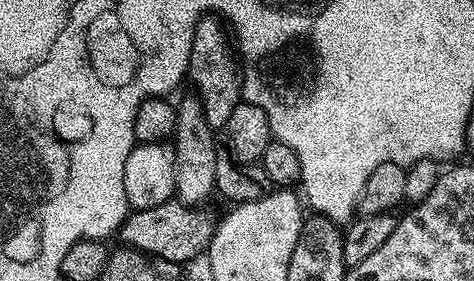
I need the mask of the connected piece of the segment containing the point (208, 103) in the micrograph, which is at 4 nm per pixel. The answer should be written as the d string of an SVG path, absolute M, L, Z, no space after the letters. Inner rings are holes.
M205 16L200 19L194 32L194 40L190 44L190 60L188 61L187 81L192 81L196 89L200 112L205 122L213 131L223 131L226 120L234 113L234 108L242 101L242 78L238 66L232 63L232 54L228 51L230 38L225 27L215 17ZM217 22L217 23L216 23ZM220 26L221 27L220 27ZM228 37L228 38L227 38Z

